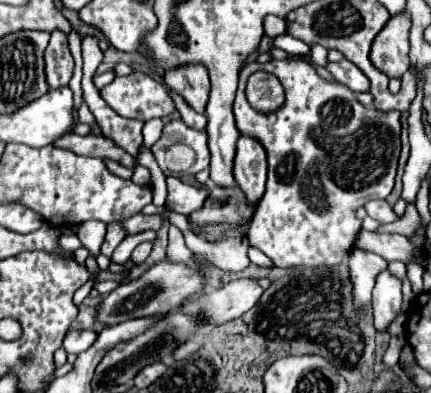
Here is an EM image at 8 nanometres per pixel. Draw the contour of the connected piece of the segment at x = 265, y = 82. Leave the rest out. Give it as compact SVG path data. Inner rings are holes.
M259 71L249 77L247 99L259 111L275 111L283 103L283 87L275 75Z

